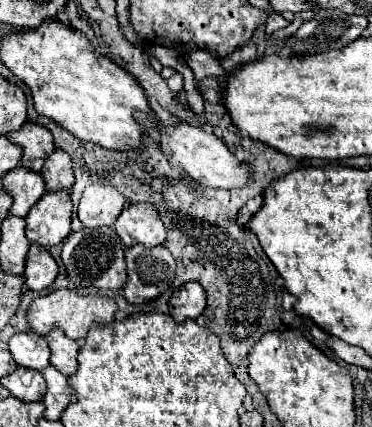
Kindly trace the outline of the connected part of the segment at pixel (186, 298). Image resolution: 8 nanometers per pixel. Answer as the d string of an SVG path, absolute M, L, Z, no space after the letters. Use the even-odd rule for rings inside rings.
M185 283L183 289L175 291L169 299L169 315L183 323L185 319L197 319L205 311L205 291L199 283Z

